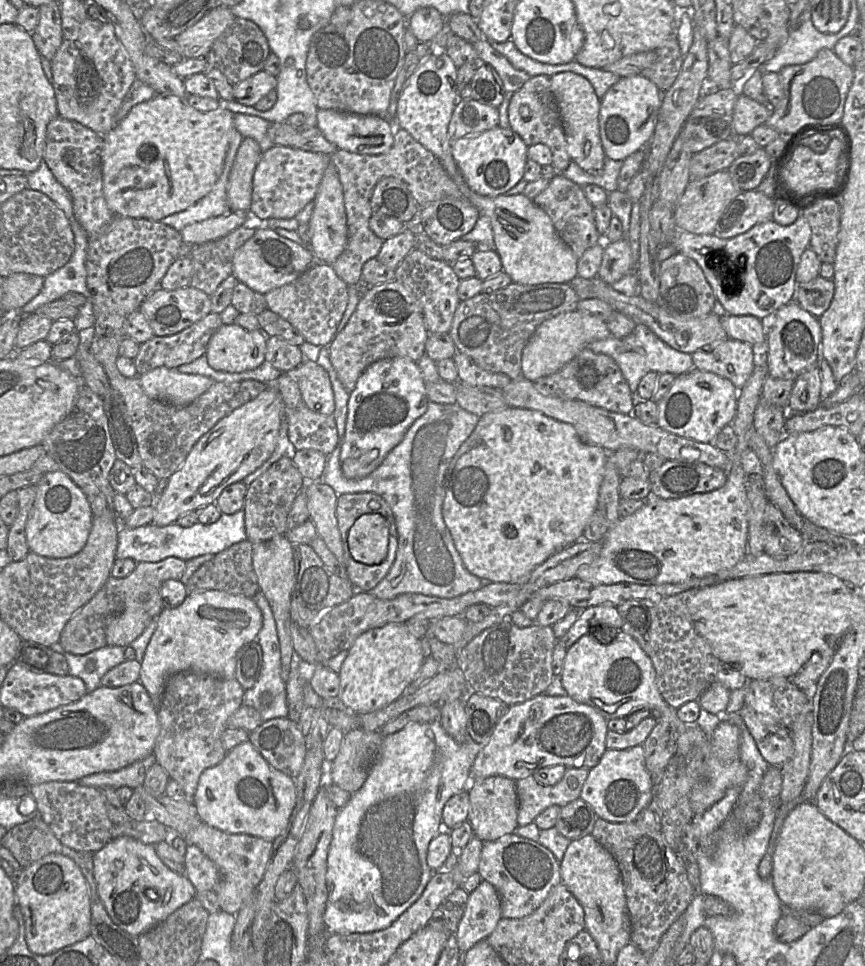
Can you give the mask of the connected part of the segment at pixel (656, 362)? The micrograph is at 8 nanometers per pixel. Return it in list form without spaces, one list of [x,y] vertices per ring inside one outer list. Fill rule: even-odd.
[[[637,324],[632,333],[624,338],[618,339],[610,335],[606,339],[589,344],[587,348],[596,354],[605,354],[613,358],[633,394],[636,394],[641,378],[648,372],[678,376],[694,368],[691,354],[673,349],[642,324]]]

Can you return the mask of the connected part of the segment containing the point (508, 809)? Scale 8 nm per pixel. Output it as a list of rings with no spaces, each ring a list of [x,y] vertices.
[[[491,776],[470,782],[468,786],[470,810],[468,821],[473,835],[482,842],[495,841],[511,834],[518,827],[518,795],[516,781],[504,776]]]

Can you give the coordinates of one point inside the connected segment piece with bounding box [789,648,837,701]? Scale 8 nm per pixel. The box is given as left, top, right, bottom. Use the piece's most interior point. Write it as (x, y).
(806, 679)

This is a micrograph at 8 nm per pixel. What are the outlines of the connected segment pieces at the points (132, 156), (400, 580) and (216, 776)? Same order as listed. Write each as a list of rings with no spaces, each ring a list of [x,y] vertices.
[[[157,94],[136,104],[104,135],[102,150],[103,195],[114,215],[161,221],[181,212],[207,195],[220,177],[234,126],[234,113],[224,106],[201,112],[185,100]]]
[[[328,346],[320,349],[315,362],[327,371],[332,384],[335,401],[333,416],[338,434],[337,445],[328,456],[321,480],[338,496],[360,492],[378,494],[391,507],[397,525],[396,559],[385,578],[368,593],[383,600],[391,600],[405,593],[451,599],[476,591],[484,584],[494,583],[472,575],[465,568],[442,515],[445,473],[453,456],[476,427],[480,416],[464,410],[457,403],[439,404],[429,401],[426,412],[412,423],[401,442],[387,454],[378,468],[363,479],[347,478],[341,468],[340,452],[351,392],[338,379],[330,361]]]
[[[248,740],[228,751],[219,764],[201,773],[190,800],[202,823],[210,827],[273,841],[289,823],[296,803],[296,786],[294,779],[271,767]]]

